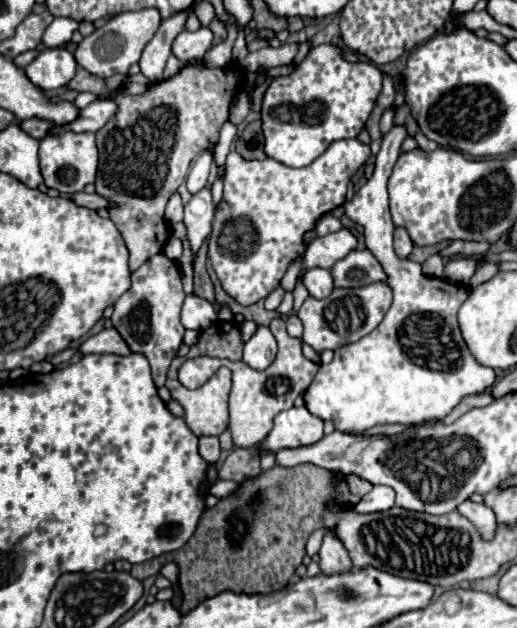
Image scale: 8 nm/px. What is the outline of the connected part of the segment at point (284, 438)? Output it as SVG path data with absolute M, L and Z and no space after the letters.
M292 408L284 410L276 416L274 428L270 434L256 446L260 452L272 452L284 448L300 448L316 444L324 436L322 420L312 416L308 408Z

